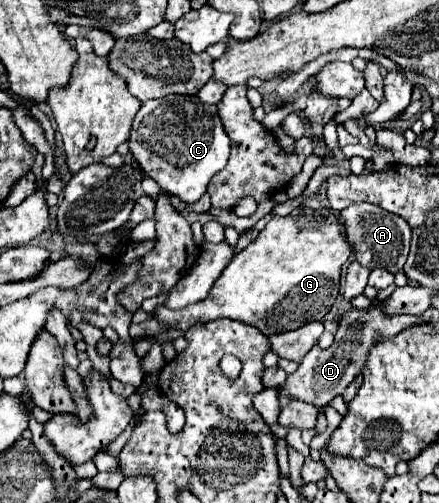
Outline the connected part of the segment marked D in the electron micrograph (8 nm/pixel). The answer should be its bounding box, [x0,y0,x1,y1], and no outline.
[277,303,421,407]

